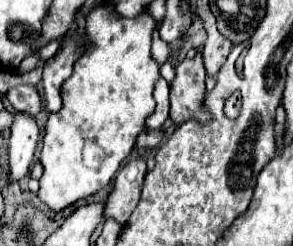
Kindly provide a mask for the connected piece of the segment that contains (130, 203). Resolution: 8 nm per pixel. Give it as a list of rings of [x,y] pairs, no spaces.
[[[141,158],[131,160],[117,174],[115,188],[105,202],[105,210],[103,210],[105,218],[119,220],[119,224],[125,224],[129,220],[131,212],[139,204],[145,174],[147,174],[147,166],[145,166],[145,160],[141,160]]]

